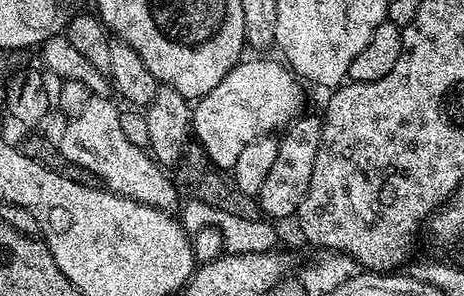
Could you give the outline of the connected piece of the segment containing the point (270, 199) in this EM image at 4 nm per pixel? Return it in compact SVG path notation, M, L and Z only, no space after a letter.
M308 113L302 114L284 128L283 134L285 136L279 139L279 153L275 153L275 162L267 177L263 177L259 192L260 210L262 207L270 216L265 215L273 221L292 220L307 193L307 185L311 185L311 169L315 169L315 153L319 153L321 140L321 119Z

